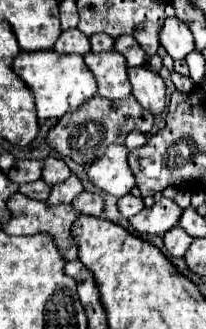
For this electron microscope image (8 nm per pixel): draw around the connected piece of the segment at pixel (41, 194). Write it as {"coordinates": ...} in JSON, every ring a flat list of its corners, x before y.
{"coordinates":[[37,180,37,182,33,182,33,184,19,186,19,192,21,192,21,194,25,194,25,196,29,196,29,198,33,198,33,200,41,200,41,202,49,196,49,190,51,190,51,186,45,184,45,182,41,182,41,180]]}

